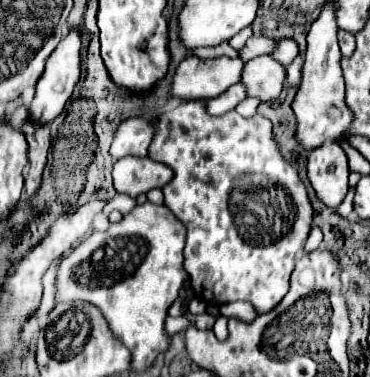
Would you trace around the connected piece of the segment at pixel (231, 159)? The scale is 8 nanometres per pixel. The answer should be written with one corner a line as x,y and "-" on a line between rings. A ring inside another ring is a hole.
190,100
156,118
152,144
148,148
152,160
168,164
174,170
174,178
162,186
164,204
186,226
184,268
196,298
208,304
244,300
254,304
258,314
270,312
288,292
294,258
302,254
312,224
312,206
306,188
296,170
282,158
272,134
272,122
258,114
252,118
242,118
236,112
210,116
204,102
-
282,188
286,188
286,202
290,196
294,208
284,208

